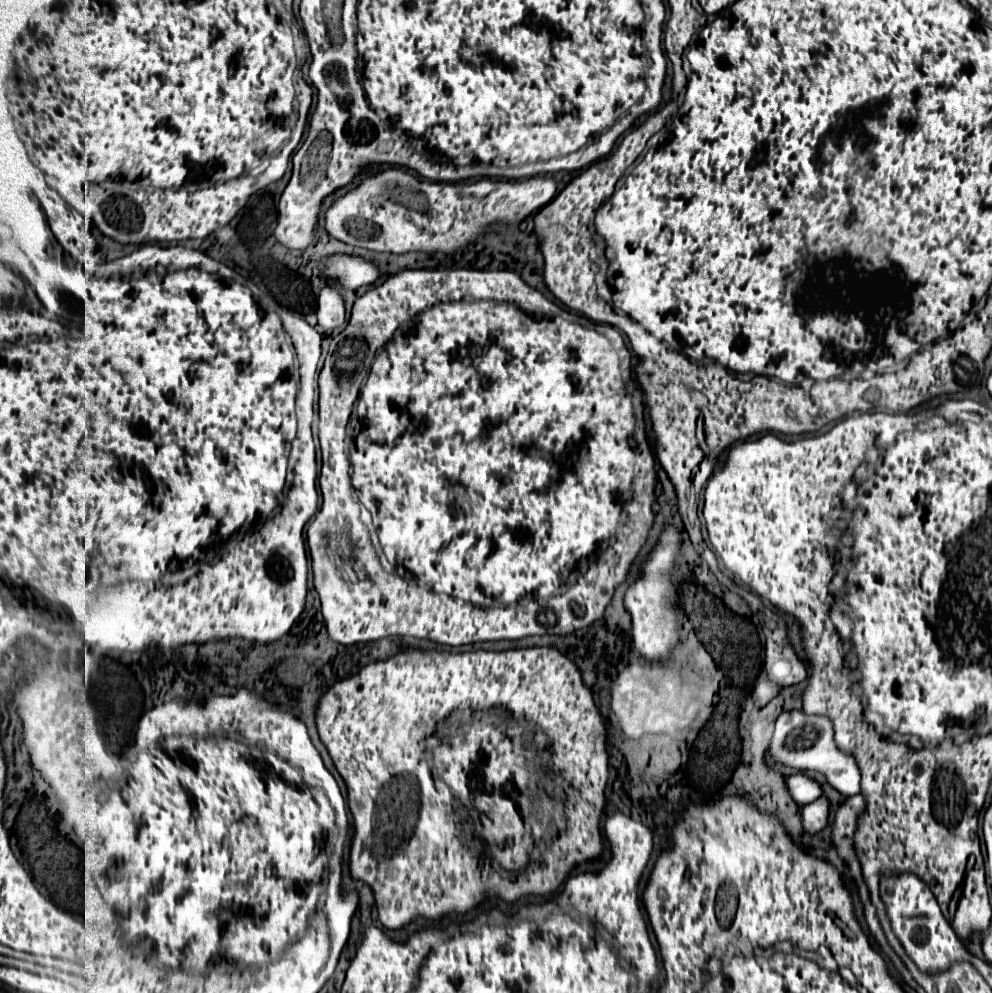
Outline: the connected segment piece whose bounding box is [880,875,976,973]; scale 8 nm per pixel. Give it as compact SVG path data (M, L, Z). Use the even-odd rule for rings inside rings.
M916 875L886 877L886 879L882 879L880 891L882 891L882 899L886 903L888 917L892 921L892 929L920 971L938 973L938 971L944 971L952 961L962 961L962 959L968 959L975 965L976 957L970 955L964 949L964 945L956 939L950 923L944 919L940 907L938 907L932 891Z

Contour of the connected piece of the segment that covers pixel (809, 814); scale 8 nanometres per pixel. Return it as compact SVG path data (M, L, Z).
M826 797L816 799L814 803L804 805L802 809L802 819L804 819L804 829L808 833L818 833L828 825L828 813L830 813L830 801Z

